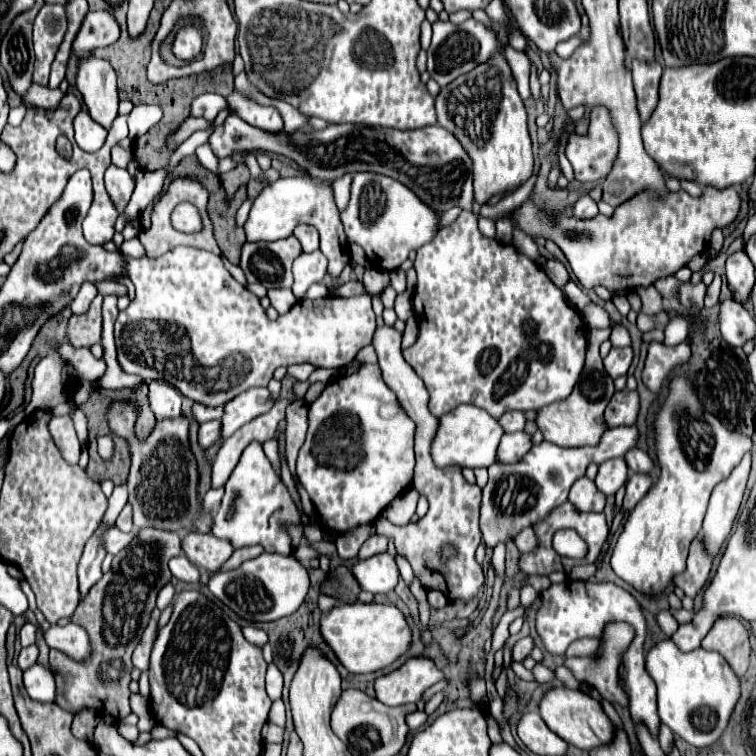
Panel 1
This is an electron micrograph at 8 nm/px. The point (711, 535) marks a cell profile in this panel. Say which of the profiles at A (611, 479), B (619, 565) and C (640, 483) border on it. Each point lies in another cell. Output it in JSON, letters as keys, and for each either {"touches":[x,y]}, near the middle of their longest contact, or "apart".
{"A":"apart","B":{"touches":[714,488]},"C":"apart"}

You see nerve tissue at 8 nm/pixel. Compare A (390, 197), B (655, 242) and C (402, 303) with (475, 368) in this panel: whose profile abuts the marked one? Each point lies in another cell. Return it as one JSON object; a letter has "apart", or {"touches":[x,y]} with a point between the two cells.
{"A":{"touches":[429,241]},"B":{"touches":[502,242]},"C":{"touches":[412,303]}}

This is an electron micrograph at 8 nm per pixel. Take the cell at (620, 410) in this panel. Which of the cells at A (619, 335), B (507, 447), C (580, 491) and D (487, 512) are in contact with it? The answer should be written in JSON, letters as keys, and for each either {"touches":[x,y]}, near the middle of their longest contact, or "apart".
{"A":"apart","B":"apart","C":"apart","D":{"touches":[622,425]}}

